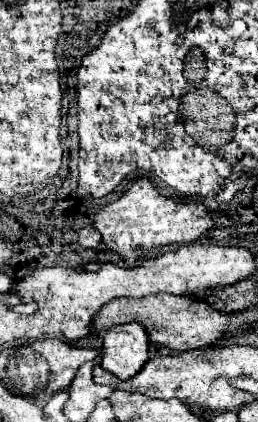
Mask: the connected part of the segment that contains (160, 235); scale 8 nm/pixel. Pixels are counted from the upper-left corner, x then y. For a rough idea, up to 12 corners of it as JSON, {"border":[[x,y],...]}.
{"border":[[138,178],[96,214],[102,242],[128,266],[142,252],[196,242],[204,204],[174,202]]}

